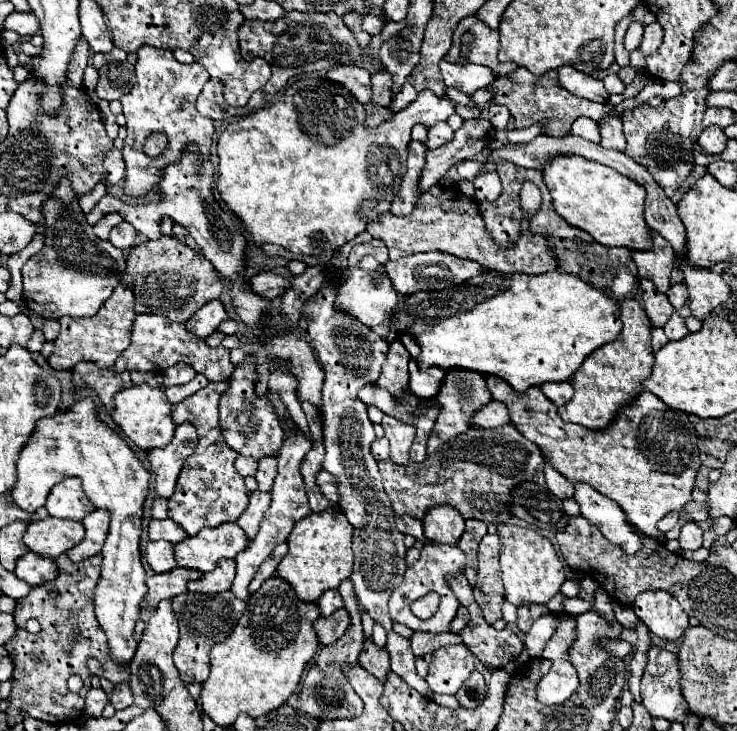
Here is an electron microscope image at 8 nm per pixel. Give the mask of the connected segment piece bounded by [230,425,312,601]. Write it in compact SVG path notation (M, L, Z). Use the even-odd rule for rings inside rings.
M296 425L294 429L288 429L286 431L286 437L282 441L282 449L278 451L278 475L276 475L276 481L274 481L274 487L272 487L272 505L270 509L266 511L264 515L264 521L260 525L260 531L258 535L252 539L250 547L240 553L236 557L236 565L238 565L238 571L236 571L236 579L232 583L232 593L246 601L248 599L248 583L252 581L254 573L258 571L258 567L270 557L270 553L274 551L274 547L282 541L288 539L296 519L304 519L308 513L310 513L310 507L308 507L308 499L306 499L306 491L304 491L304 481L302 481L302 475L298 471L300 467L300 461L304 459L304 455L312 449L312 441L306 437L304 431L300 431Z

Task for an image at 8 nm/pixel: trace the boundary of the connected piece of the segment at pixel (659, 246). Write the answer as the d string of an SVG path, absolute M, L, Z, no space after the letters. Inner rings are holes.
M652 231L654 245L648 251L632 251L632 259L638 267L640 279L650 279L662 293L670 287L670 273L674 269L674 249L664 239Z

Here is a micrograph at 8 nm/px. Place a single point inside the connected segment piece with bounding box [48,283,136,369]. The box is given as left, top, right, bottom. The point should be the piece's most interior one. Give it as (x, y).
(101, 338)

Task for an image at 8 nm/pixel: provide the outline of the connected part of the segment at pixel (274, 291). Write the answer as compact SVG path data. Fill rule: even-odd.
M258 273L258 275L252 275L248 281L250 281L252 293L258 293L258 297L262 297L266 301L278 299L282 295L282 291L290 285L290 281L286 277L280 277L274 273Z

